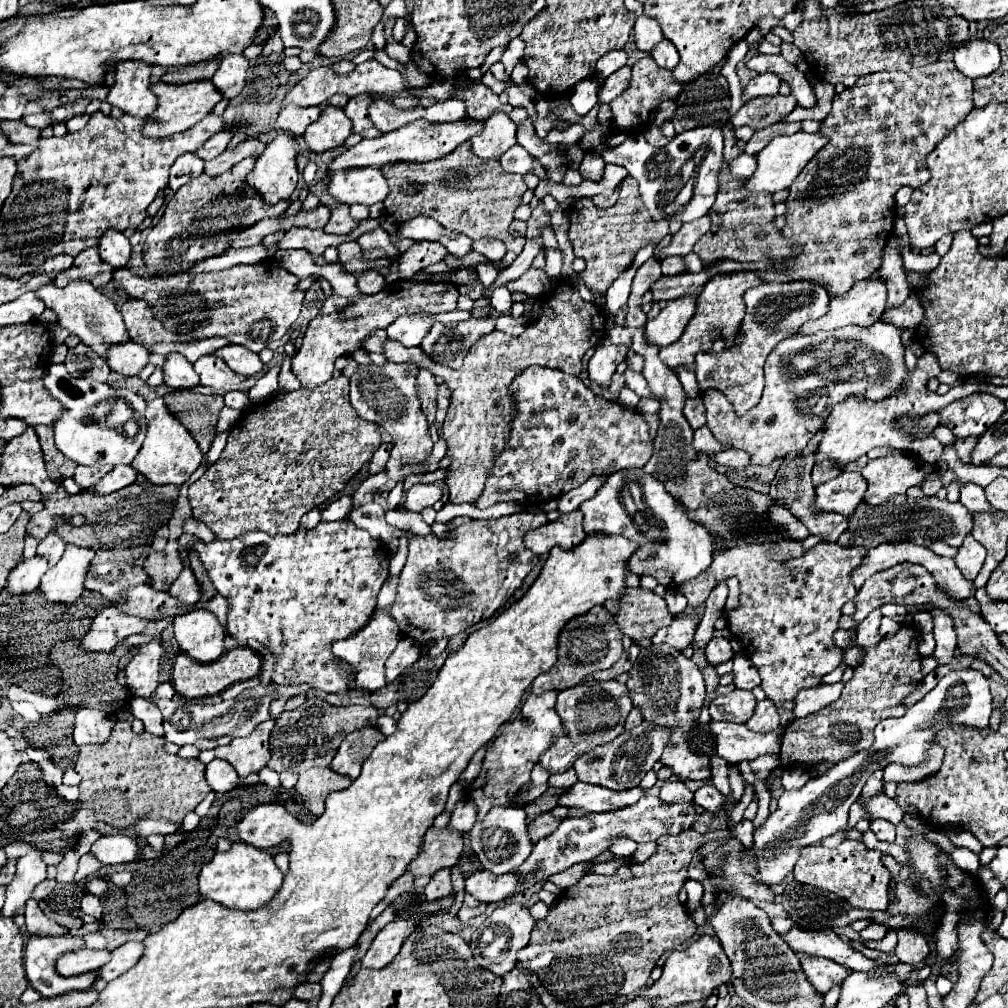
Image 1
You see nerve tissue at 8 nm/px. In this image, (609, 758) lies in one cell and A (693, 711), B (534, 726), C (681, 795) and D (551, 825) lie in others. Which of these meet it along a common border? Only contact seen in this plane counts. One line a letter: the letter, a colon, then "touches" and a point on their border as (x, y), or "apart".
A: touches (666, 740)
B: apart
C: apart
D: apart

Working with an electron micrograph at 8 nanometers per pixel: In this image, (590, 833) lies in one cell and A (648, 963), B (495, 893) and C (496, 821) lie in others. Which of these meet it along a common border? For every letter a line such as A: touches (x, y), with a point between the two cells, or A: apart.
A: touches (672, 834)
B: touches (518, 875)
C: touches (524, 860)

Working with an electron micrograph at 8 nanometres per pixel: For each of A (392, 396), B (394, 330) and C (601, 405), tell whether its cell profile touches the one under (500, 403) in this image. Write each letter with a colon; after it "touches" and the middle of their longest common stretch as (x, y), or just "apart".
A: touches (406, 362)
B: touches (402, 343)
C: touches (515, 415)

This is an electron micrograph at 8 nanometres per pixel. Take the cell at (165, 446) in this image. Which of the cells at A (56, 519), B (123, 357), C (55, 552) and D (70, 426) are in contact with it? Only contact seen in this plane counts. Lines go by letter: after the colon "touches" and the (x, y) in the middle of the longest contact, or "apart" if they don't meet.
A: touches (165, 483)
B: apart
C: apart
D: touches (145, 431)

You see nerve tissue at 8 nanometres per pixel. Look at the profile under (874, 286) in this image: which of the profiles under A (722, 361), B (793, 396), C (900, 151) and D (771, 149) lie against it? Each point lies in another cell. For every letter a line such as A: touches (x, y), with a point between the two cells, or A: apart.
A: touches (819, 317)
B: touches (839, 327)
C: touches (853, 285)
D: apart

